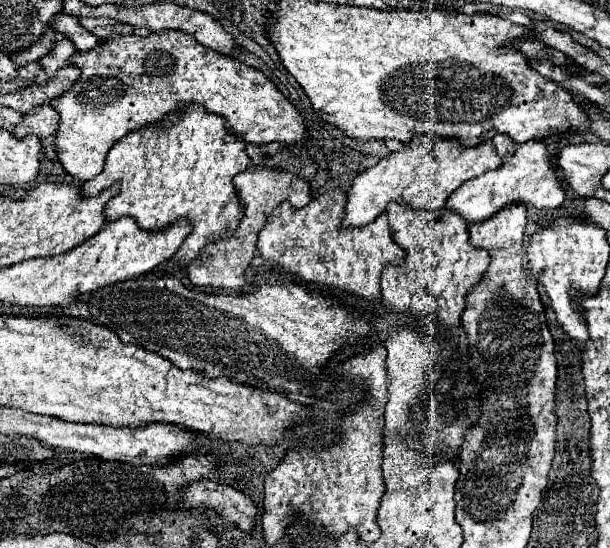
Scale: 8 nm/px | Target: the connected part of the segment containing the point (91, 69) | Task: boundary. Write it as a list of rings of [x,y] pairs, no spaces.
[[[180,30],[152,32],[146,38],[140,38],[136,34],[110,36],[102,40],[94,50],[74,52],[72,64],[82,70],[80,78],[74,82],[70,90],[56,96],[50,106],[60,114],[54,142],[56,156],[62,168],[80,182],[86,182],[94,178],[98,172],[102,172],[106,154],[110,152],[112,144],[116,144],[124,134],[148,124],[156,124],[164,120],[164,116],[168,116],[172,110],[188,102],[202,104],[208,112],[226,118],[228,130],[240,136],[244,142],[304,144],[306,140],[306,126],[302,116],[260,70],[246,66],[242,60],[234,56],[226,56],[212,48],[206,48]]]

